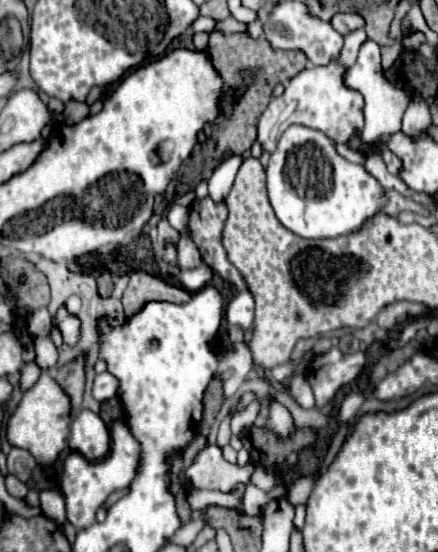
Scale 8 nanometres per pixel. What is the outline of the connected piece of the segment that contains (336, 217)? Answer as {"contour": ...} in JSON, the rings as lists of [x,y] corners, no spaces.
{"contour":[[[290,125],[278,141],[276,151],[270,157],[266,167],[268,177],[268,197],[270,205],[278,217],[278,221],[290,229],[292,233],[304,239],[332,239],[356,233],[370,221],[376,213],[384,209],[388,203],[388,189],[382,187],[366,169],[364,165],[356,165],[346,161],[338,155],[334,141],[330,141],[322,131],[304,127],[304,125]]]}

